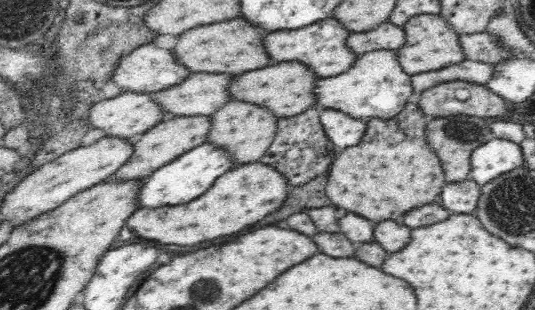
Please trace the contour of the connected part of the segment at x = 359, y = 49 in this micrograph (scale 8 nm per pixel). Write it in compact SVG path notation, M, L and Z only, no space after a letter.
M389 20L366 32L351 32L347 38L347 47L355 53L363 55L378 49L389 49L396 52L403 47L405 42L405 30Z

